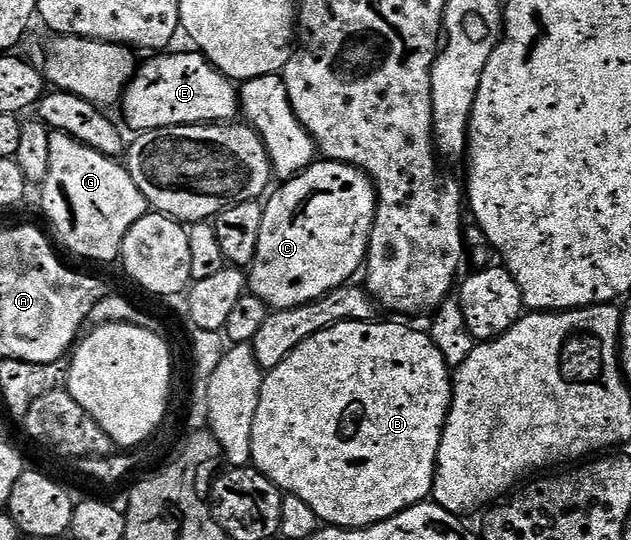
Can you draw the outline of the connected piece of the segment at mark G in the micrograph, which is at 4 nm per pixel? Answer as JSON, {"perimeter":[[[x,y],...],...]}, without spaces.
{"perimeter":[[[58,129],[52,130],[49,137],[49,173],[41,191],[43,211],[51,222],[53,235],[55,230],[54,238],[73,254],[95,263],[111,263],[114,259],[116,262],[129,229],[149,211],[147,199],[137,189],[137,181],[133,181],[118,158],[97,153],[97,149]]]}

